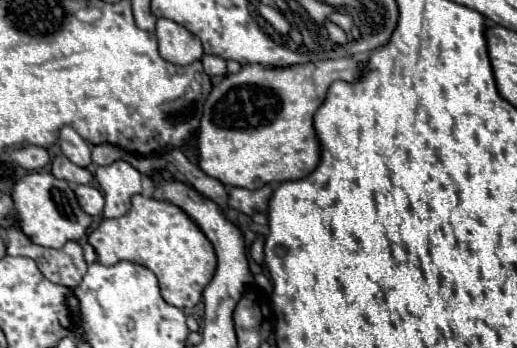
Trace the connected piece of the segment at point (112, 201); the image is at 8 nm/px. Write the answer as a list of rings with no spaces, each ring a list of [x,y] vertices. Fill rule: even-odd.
[[[124,159],[96,169],[96,181],[100,183],[100,189],[106,199],[102,219],[122,217],[130,209],[130,197],[142,191],[140,179],[140,171]]]

